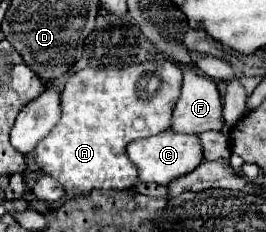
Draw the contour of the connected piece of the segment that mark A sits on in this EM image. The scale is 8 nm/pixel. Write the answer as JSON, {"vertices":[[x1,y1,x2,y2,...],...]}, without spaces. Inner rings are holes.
{"vertices":[[147,60,145,64,133,64,127,68,113,68,113,70,101,70,101,68,83,68,75,72,63,92,61,92,61,120,57,126,37,144,35,154,37,154,37,164,39,168,53,176,67,192,67,196,77,196,77,194,87,194,91,190,129,190,137,184,137,170,135,164,129,162,127,158,127,144,159,134,171,126,171,116,175,102,179,100,181,94,181,82,183,82,183,72,181,68,171,62,171,60]]}

